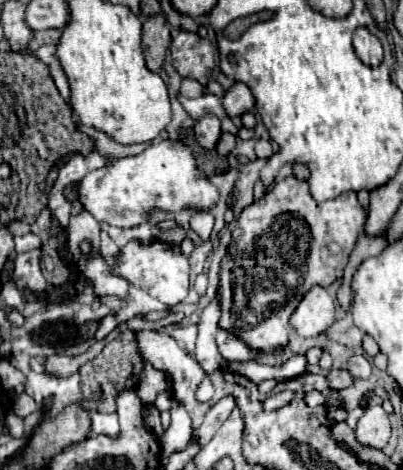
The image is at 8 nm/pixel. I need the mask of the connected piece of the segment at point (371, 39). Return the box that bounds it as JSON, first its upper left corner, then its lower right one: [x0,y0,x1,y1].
[353,27,383,67]

